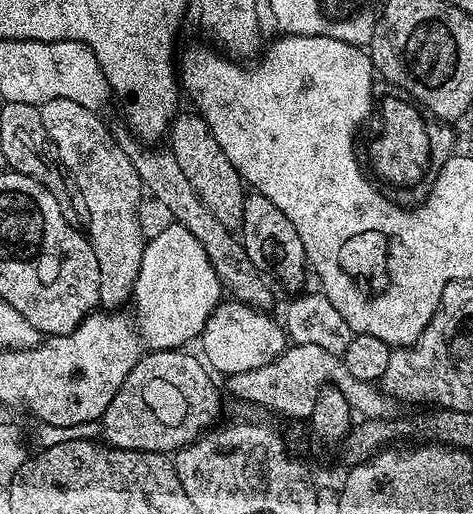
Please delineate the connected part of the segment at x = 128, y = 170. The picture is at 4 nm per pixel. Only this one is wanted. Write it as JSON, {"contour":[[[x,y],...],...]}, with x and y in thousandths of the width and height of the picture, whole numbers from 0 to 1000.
{"contour":[[[116,191],[85,204],[85,212],[91,253],[99,253],[121,286],[131,327],[175,377],[188,475],[201,486],[201,510],[209,510],[211,597],[262,601],[281,582],[311,473],[309,453],[298,453],[302,368],[294,339],[207,220],[184,214],[184,206],[167,206],[167,198],[150,198],[150,191]]]}

